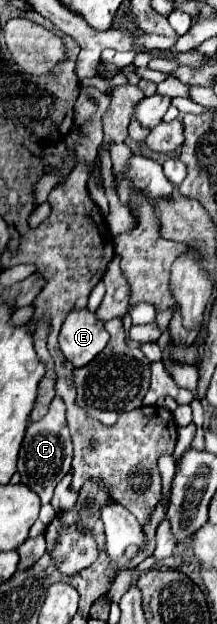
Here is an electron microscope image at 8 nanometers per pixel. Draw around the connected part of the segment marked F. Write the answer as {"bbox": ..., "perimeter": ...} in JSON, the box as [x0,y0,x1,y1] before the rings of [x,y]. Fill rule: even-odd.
{"bbox":[18,395,72,503],"perimeter":[[[56,395],[50,403],[48,413],[38,423],[28,425],[18,457],[18,471],[22,475],[22,483],[34,489],[40,495],[42,503],[50,503],[54,485],[70,471],[70,463],[72,463],[72,441],[66,423],[66,405],[62,397]]]}

